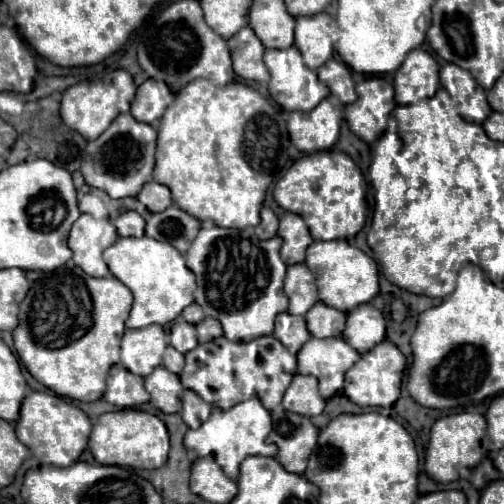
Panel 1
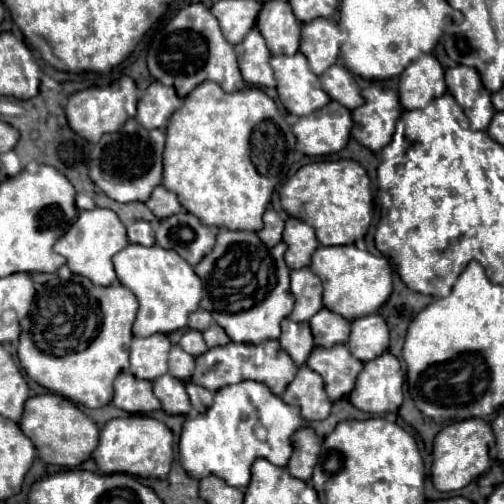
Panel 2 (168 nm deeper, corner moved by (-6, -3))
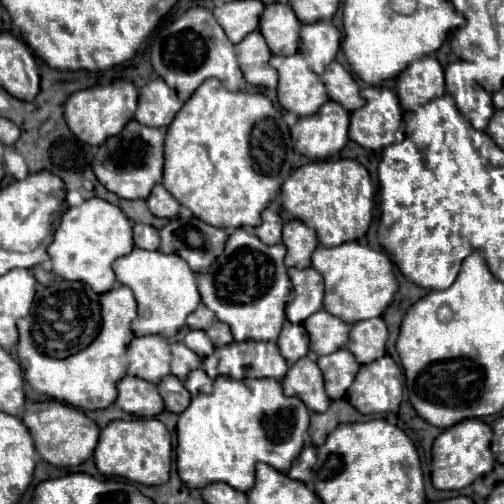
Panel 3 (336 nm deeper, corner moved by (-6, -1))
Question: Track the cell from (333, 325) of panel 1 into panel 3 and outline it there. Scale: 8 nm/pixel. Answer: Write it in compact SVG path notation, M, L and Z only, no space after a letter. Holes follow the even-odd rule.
M324 309L308 317L308 321L304 321L304 327L310 335L310 351L316 355L330 355L342 349L350 333L350 325L326 313Z

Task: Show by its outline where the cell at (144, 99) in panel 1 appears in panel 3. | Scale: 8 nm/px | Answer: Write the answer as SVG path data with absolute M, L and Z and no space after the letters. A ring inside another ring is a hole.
M158 77L140 89L138 109L134 117L148 127L168 127L180 107L182 101L176 97L176 91Z

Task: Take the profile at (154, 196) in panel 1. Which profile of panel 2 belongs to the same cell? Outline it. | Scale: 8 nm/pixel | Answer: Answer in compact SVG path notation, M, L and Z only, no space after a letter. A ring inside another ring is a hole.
M158 185L158 187L152 191L150 199L146 201L146 207L148 207L158 219L164 219L164 217L170 217L170 215L176 215L176 213L182 211L176 195L174 195L172 191L164 189L162 185Z

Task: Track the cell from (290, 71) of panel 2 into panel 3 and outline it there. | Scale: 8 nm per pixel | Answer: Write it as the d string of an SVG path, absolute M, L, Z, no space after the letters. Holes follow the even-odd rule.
M300 53L290 57L272 57L270 65L278 71L278 101L286 111L306 117L316 113L328 101L320 77L306 65Z

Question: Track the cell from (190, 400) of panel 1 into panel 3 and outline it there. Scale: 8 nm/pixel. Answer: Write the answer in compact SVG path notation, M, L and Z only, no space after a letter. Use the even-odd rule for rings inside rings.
M194 369L186 381L184 381L184 387L196 395L196 393L212 393L212 379L202 371L202 369Z

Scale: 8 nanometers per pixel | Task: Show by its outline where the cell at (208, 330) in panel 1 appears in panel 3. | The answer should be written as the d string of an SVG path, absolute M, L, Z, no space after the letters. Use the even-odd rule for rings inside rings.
M214 321L212 327L206 331L206 335L210 337L214 347L222 347L222 345L228 345L228 343L234 341L234 337L230 333L230 327L226 323L222 323L222 321Z

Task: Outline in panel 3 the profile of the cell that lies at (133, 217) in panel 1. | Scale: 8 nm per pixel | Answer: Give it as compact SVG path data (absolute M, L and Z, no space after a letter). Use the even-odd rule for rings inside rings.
M134 225L134 243L140 249L156 251L160 247L160 235L156 227L150 225Z

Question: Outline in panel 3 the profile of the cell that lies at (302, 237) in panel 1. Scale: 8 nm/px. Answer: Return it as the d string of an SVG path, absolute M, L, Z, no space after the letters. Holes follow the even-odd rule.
M288 221L282 231L284 245L286 245L286 267L306 269L310 267L312 251L318 247L316 231L306 227L302 221Z

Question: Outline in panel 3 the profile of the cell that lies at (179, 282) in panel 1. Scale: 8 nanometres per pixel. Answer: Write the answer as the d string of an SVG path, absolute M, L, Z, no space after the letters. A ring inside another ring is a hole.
M132 249L132 253L120 257L112 265L116 279L134 291L138 303L138 317L132 321L134 335L162 335L174 337L184 325L186 317L200 305L200 293L196 285L196 273L178 255L166 255L162 251Z

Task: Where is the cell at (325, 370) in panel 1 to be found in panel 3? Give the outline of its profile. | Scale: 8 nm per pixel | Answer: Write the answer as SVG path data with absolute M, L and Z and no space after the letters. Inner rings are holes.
M338 349L336 353L318 357L318 365L324 373L326 393L330 399L342 399L346 395L360 367L348 349Z

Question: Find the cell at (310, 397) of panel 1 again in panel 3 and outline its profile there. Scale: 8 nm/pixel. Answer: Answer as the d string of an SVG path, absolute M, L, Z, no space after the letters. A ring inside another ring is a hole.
M302 357L296 361L282 379L282 387L286 395L300 397L306 407L316 413L324 413L330 407L330 399L324 391L322 371L318 369L314 357Z

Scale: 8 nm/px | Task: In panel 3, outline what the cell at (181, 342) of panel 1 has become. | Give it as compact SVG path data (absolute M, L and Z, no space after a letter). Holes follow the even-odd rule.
M190 331L184 339L184 345L190 347L200 357L208 357L214 351L214 345L208 341L208 335L204 331Z

